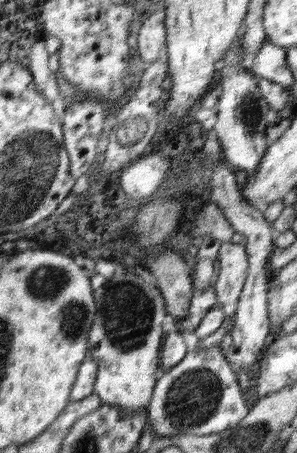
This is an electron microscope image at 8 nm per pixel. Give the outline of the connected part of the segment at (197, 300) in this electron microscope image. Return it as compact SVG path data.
M211 284L196 285L190 301L189 311L182 323L178 323L177 330L183 335L196 331L203 314L217 304L217 294Z

